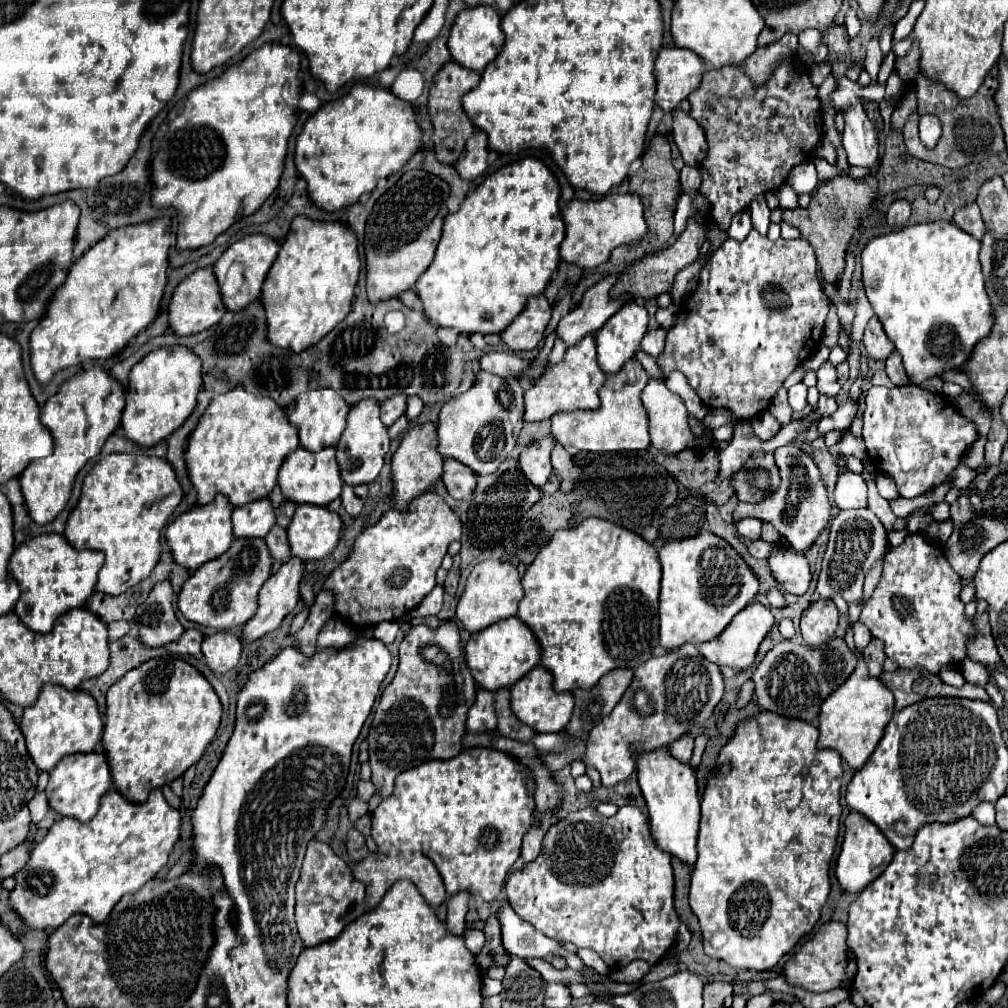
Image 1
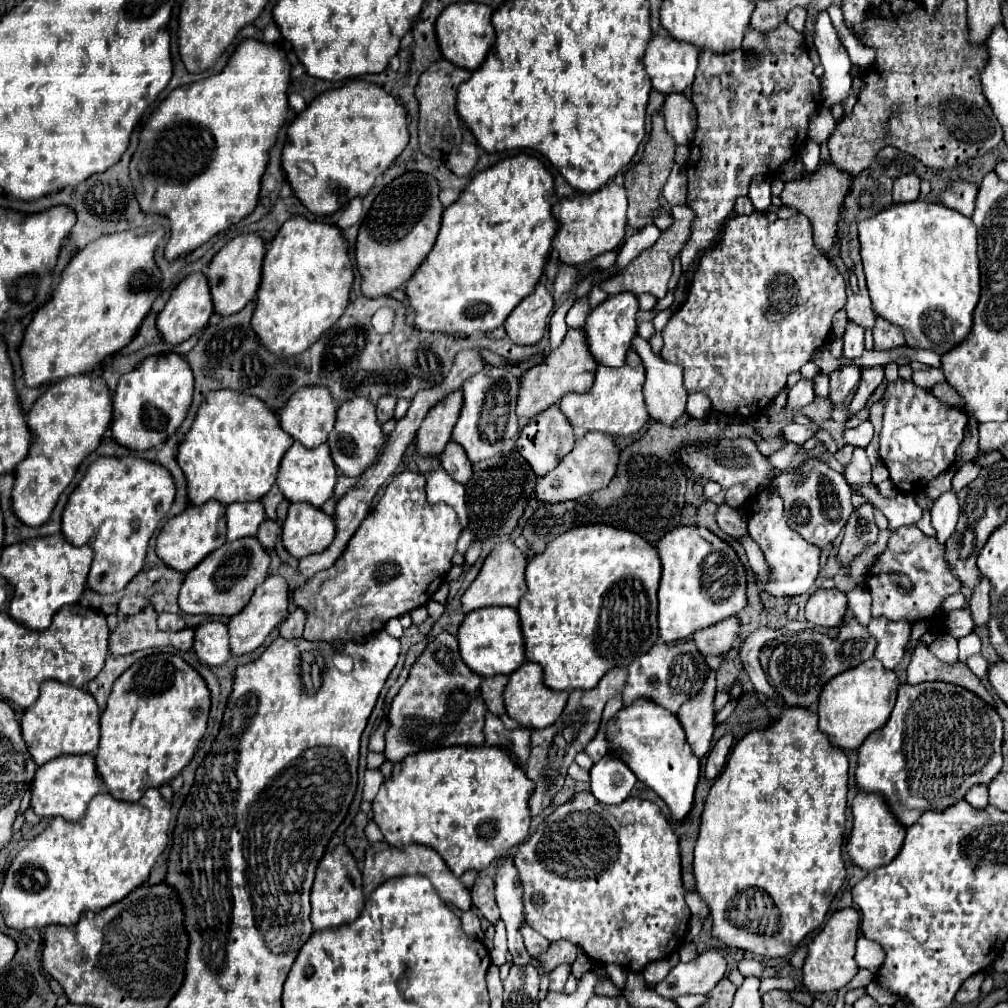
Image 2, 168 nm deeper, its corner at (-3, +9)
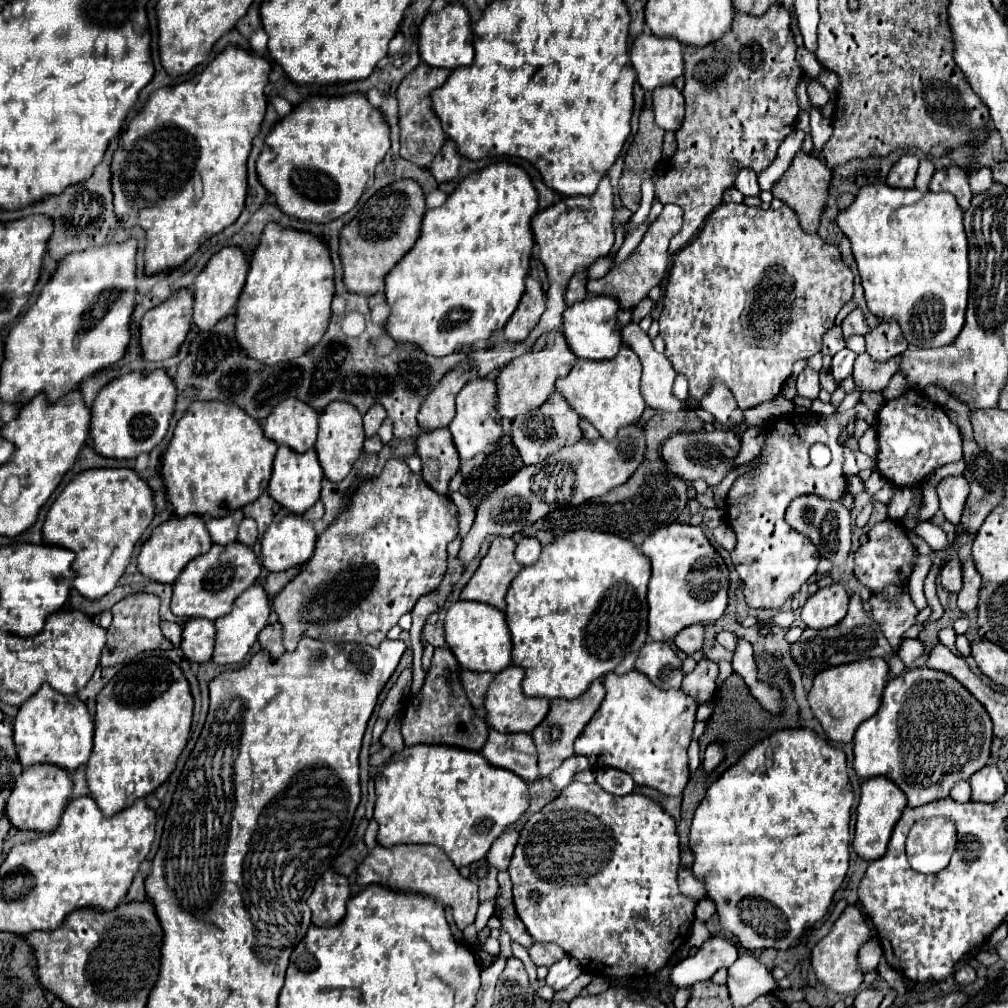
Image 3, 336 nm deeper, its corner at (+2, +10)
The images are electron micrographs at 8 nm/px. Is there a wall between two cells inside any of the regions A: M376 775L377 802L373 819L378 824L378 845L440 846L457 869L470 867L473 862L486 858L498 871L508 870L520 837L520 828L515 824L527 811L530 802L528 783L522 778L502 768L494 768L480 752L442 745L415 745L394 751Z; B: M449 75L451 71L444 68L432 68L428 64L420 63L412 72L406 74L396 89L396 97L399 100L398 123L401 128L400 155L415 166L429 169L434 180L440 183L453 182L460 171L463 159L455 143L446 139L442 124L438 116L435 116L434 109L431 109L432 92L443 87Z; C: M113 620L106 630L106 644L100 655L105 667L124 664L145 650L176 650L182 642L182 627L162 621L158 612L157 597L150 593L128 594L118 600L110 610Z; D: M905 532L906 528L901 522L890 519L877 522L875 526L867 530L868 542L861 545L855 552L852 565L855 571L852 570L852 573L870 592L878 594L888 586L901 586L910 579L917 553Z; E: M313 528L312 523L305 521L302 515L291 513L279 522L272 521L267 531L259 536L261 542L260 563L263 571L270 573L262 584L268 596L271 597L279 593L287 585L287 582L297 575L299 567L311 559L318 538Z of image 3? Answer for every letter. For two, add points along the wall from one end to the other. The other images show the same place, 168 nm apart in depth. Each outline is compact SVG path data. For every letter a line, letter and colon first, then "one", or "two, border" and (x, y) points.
A: two, border (514, 826), (510, 826), (491, 844), (485, 854), (486, 857)
B: two, border (446, 139), (431, 160), (428, 168)
C: two, border (162, 621), (159, 624), (162, 635), (174, 649)
D: one
E: two, border (298, 567), (285, 569), (282, 572), (270, 573)

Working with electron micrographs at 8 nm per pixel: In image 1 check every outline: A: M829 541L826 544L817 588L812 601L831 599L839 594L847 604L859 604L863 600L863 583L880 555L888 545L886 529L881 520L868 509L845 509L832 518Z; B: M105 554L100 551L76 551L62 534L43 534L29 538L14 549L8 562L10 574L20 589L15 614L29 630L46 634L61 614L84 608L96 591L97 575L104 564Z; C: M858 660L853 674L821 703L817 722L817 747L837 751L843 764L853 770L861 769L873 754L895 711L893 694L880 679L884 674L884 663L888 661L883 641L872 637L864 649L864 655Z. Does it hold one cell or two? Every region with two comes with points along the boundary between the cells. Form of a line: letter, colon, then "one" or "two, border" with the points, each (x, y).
A: one
B: one
C: two, border (864, 655), (863, 658), (868, 670), (879, 678)

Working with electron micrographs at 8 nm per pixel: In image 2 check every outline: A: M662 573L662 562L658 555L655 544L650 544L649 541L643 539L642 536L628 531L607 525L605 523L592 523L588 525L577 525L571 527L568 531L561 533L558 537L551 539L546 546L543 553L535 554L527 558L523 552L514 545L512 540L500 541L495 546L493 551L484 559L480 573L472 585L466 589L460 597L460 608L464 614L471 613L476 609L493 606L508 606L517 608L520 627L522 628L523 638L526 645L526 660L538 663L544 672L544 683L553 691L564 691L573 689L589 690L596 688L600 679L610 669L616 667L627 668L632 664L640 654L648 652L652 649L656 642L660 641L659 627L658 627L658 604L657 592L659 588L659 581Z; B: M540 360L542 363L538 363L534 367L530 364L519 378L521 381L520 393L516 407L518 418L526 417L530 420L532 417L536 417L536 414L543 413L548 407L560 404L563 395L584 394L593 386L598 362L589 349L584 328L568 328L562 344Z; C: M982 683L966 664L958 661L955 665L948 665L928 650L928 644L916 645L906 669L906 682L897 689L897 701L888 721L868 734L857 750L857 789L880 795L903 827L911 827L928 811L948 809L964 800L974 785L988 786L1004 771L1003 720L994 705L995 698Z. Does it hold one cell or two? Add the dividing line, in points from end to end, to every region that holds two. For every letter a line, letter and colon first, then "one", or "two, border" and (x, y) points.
A: two, border (529, 558), (524, 572), (526, 589), (519, 598), (517, 607)
B: one
C: two, border (905, 684), (917, 684), (926, 681), (954, 683), (975, 692), (981, 698), (993, 704)

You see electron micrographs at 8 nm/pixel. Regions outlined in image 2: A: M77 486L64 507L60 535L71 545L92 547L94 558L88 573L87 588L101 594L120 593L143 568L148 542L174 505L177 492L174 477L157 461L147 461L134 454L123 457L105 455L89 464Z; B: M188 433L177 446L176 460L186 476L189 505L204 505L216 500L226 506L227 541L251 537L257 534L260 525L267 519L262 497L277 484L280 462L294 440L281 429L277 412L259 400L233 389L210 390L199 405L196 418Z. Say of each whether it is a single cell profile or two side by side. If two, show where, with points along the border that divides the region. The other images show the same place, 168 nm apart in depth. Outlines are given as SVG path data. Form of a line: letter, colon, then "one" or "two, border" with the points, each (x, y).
A: one
B: two, border (260, 500), (236, 501), (226, 506)

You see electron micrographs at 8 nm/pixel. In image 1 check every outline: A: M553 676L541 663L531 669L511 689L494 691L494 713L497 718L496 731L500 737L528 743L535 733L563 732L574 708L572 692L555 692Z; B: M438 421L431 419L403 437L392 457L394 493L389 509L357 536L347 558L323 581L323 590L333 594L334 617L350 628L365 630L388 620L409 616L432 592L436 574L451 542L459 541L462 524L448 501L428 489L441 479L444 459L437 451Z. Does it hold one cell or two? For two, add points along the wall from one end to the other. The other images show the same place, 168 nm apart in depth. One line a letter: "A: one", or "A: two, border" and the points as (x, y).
A: two, border (510, 689), (510, 709), (536, 732)
B: two, border (428, 491), (420, 493), (403, 510), (390, 506)

